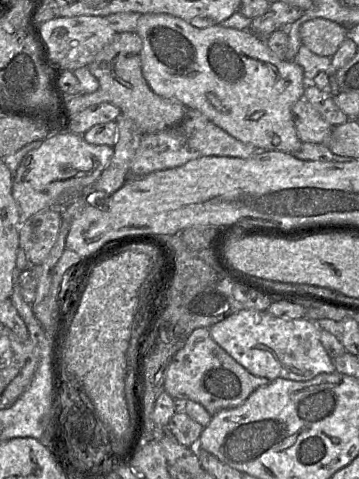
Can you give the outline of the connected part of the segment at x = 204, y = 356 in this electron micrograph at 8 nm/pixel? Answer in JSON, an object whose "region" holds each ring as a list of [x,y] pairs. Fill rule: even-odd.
{"region":[[[197,328],[188,337],[185,345],[174,355],[169,363],[164,380],[164,391],[174,399],[189,399],[201,404],[212,416],[223,409],[240,406],[261,386],[269,384],[270,380],[251,374],[236,362],[211,337],[209,328]]]}

